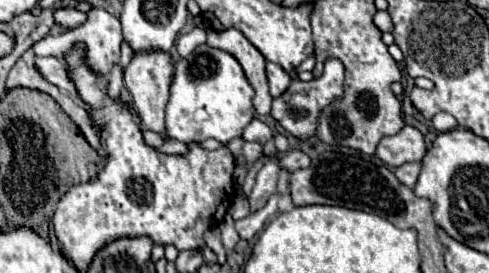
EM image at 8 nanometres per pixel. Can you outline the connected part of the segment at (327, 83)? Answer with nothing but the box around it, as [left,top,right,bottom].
[270,58,344,141]

